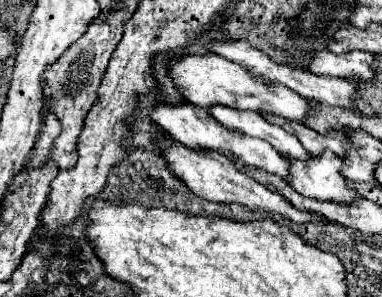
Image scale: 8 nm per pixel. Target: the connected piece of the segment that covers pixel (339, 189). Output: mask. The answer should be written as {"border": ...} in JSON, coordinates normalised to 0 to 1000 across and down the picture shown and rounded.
{"border":[[[851,505],[846,525],[814,532],[804,545],[757,539],[757,552],[762,593],[751,613],[793,660],[887,687],[919,687],[950,667],[914,626],[914,606],[898,593],[898,532],[866,505]]]}

